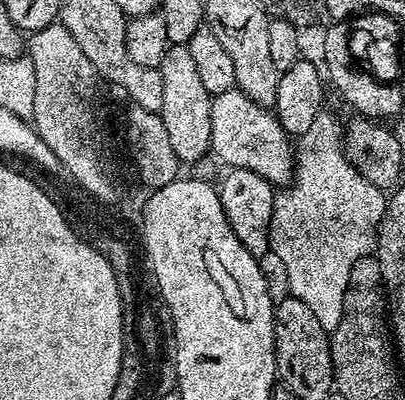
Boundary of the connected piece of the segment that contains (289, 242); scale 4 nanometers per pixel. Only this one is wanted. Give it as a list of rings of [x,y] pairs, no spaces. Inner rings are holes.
[[[323,111],[319,115],[315,115],[315,120],[311,122],[308,131],[303,131],[303,135],[296,138],[295,141],[295,164],[293,167],[293,176],[291,180],[274,196],[273,198],[273,214],[271,215],[271,227],[269,228],[269,244],[271,252],[279,255],[279,260],[285,265],[287,270],[287,283],[289,284],[289,292],[292,297],[299,299],[299,303],[303,303],[315,315],[315,319],[319,319],[319,327],[323,327],[325,332],[333,334],[335,327],[339,327],[339,319],[343,319],[343,303],[345,302],[345,292],[347,291],[347,279],[351,279],[351,267],[355,267],[355,263],[359,259],[370,256],[377,247],[377,228],[381,225],[381,220],[385,214],[386,194],[379,188],[371,184],[360,171],[356,164],[347,156],[346,150],[343,148],[343,125],[340,125],[335,118],[329,114],[329,111]]]

